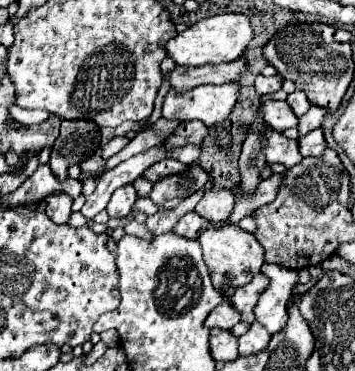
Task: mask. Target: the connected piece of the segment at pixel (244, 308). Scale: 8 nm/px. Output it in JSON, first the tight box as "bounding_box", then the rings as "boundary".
{"bounding_box":[230,273,270,323],"boundary":[[[260,273],[248,285],[236,289],[236,293],[230,297],[230,303],[242,313],[242,321],[246,323],[254,321],[254,305],[258,303],[258,297],[262,295],[262,289],[266,289],[268,283],[270,279],[264,273]]]}

